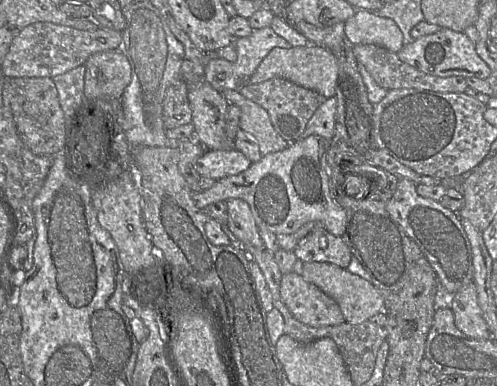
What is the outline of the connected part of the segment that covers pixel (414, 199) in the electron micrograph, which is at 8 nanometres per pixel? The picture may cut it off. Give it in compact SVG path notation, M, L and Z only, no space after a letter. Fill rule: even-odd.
M399 179L393 197L386 203L386 210L423 252L437 276L442 295L452 296L473 282L472 247L459 214L444 207L440 201L420 196L416 188L413 181Z

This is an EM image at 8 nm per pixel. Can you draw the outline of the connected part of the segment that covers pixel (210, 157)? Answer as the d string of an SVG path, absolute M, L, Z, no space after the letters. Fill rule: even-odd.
M239 150L205 151L196 162L197 172L208 178L222 178L242 173L251 166L252 162Z

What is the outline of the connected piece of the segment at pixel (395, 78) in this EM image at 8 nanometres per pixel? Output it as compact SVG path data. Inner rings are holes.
M357 44L353 46L353 53L360 66L363 66L374 81L386 90L411 88L443 93L463 93L469 85L462 76L440 77L424 73L403 62L397 53L375 44Z

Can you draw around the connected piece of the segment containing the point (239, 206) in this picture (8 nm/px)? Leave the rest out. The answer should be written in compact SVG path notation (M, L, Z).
M234 198L227 200L226 205L227 225L242 247L264 249L264 243L249 204L242 199Z

